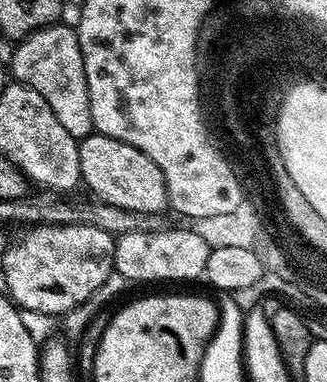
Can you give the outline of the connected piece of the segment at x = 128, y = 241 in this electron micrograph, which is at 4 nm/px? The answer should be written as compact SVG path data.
M186 228L130 230L116 238L113 269L128 282L201 279L206 273L211 251L211 244L202 235Z

